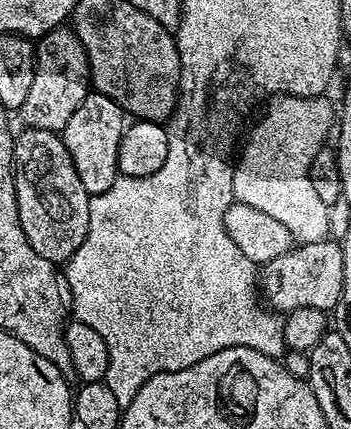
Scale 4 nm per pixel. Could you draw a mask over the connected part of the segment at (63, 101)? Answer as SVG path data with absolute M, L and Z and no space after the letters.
M61 25L47 31L35 40L36 68L34 69L34 85L30 85L30 94L22 101L18 118L24 122L25 128L46 129L57 133L63 132L66 121L74 117L78 105L86 101L90 94L90 72L86 49L82 49L82 41L72 31L71 26Z

